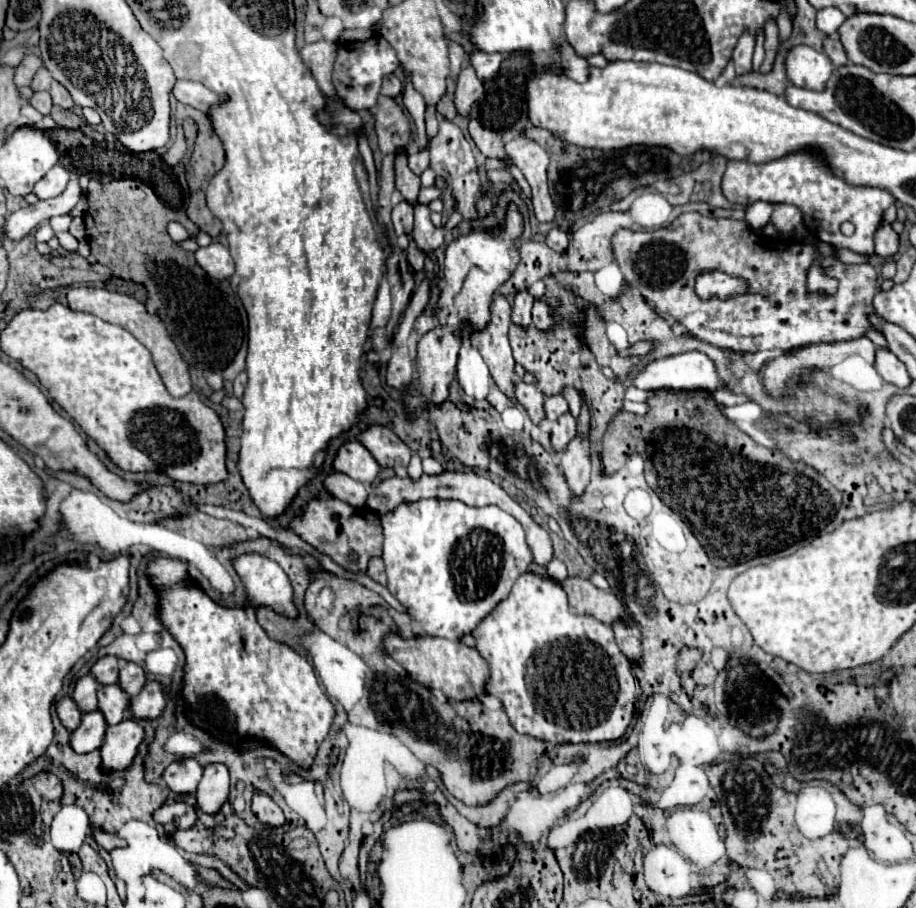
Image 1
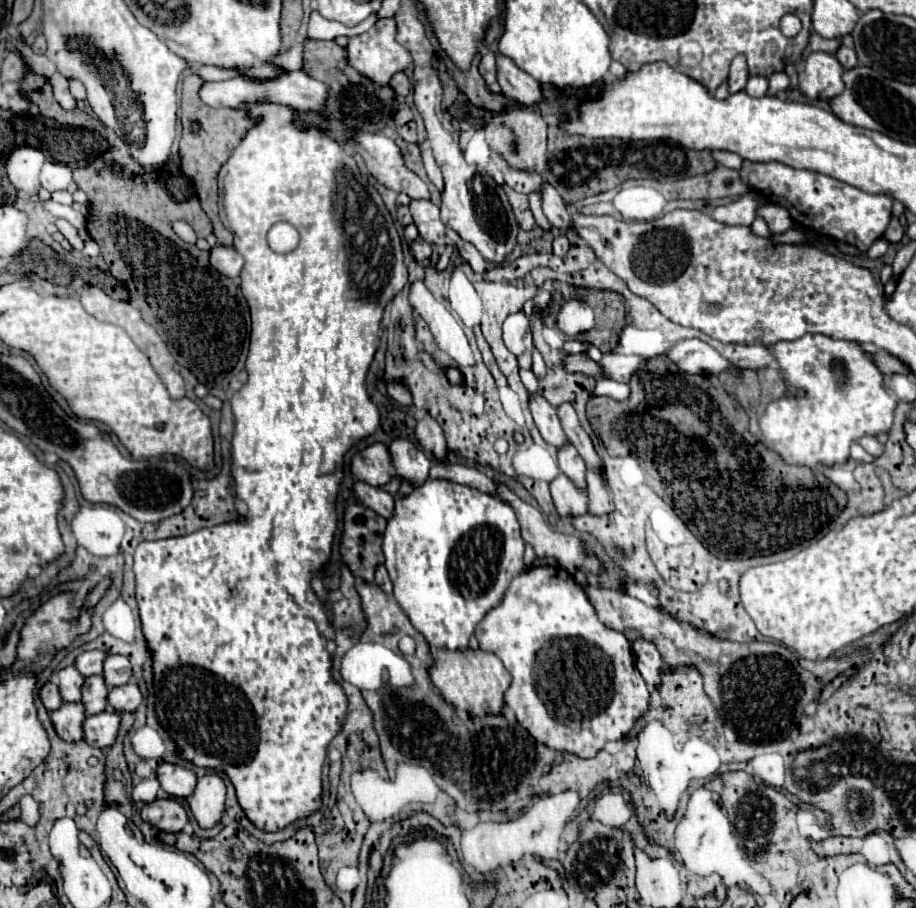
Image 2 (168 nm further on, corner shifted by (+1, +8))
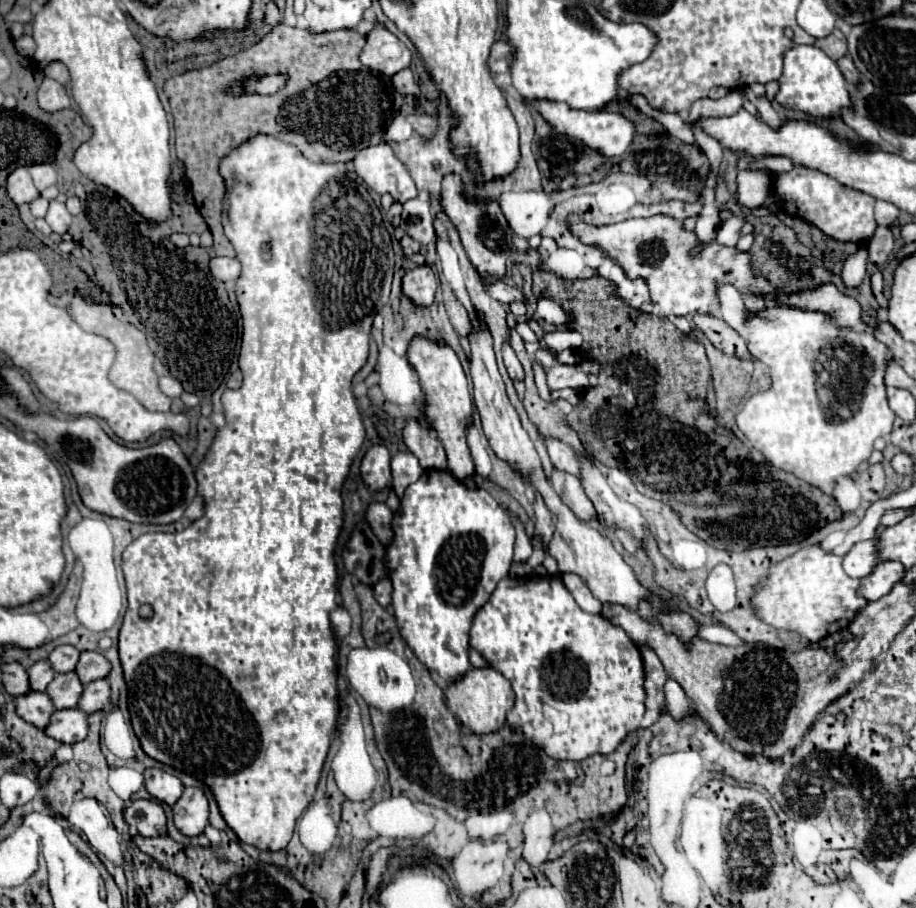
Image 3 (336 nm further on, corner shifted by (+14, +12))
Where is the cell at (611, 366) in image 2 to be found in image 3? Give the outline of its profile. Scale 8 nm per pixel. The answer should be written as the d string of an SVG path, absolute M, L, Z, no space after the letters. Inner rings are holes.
M584 359L578 365L554 365L548 369L548 387L550 391L572 387L576 391L584 391L590 387L588 375L598 373L598 363L592 359Z

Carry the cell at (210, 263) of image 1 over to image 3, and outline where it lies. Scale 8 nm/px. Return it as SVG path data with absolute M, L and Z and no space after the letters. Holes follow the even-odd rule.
M214 257L210 259L210 271L214 279L226 283L226 281L236 281L240 275L240 261L230 259L230 257Z

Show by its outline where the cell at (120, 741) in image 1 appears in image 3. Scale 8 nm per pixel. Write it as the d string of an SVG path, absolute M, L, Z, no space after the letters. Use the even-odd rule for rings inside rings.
M62 709L62 711L54 711L50 723L44 727L46 735L50 735L52 739L60 741L60 743L74 743L74 741L82 741L88 735L88 723L82 711L78 709Z

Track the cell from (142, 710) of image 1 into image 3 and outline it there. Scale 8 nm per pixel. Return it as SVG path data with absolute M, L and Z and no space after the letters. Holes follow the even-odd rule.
M96 679L94 683L86 683L82 691L82 699L78 701L78 709L86 715L94 711L102 711L110 701L110 683L106 679Z

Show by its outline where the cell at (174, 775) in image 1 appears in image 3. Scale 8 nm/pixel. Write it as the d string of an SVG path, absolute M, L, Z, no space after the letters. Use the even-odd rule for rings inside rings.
M146 769L144 779L146 779L144 781L146 791L154 799L158 799L158 801L162 801L166 805L174 805L180 799L182 791L184 791L184 787L178 781L178 777L170 775L170 773L162 771L162 769Z

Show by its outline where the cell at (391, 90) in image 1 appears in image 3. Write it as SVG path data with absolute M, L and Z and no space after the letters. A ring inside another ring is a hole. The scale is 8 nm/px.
M410 69L398 71L398 73L392 77L392 83L394 83L394 87L396 87L400 93L404 93L404 95L408 95L408 93L410 93L410 95L418 95L418 85L416 85Z

